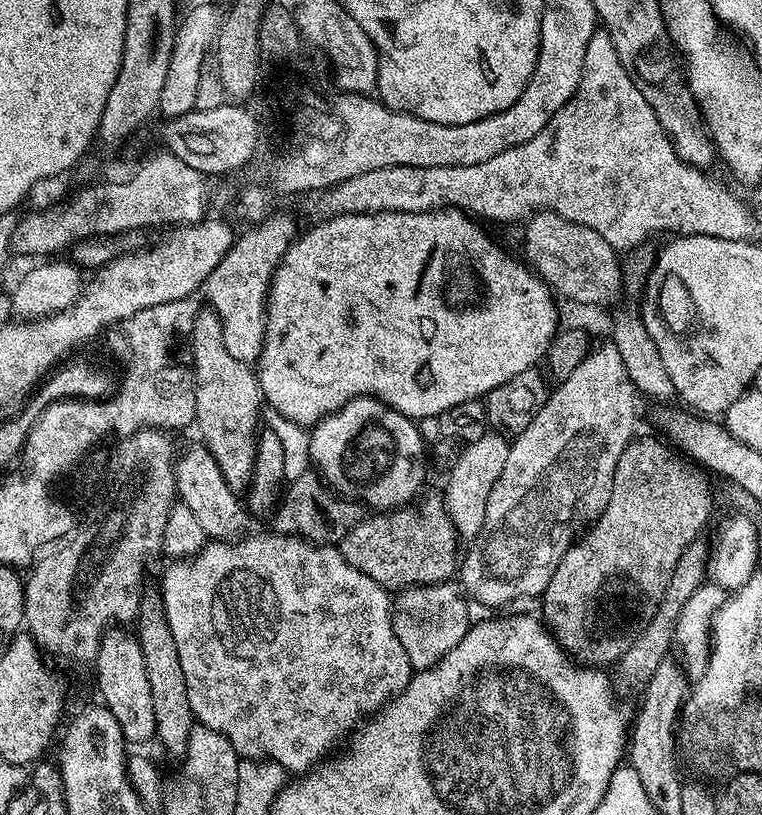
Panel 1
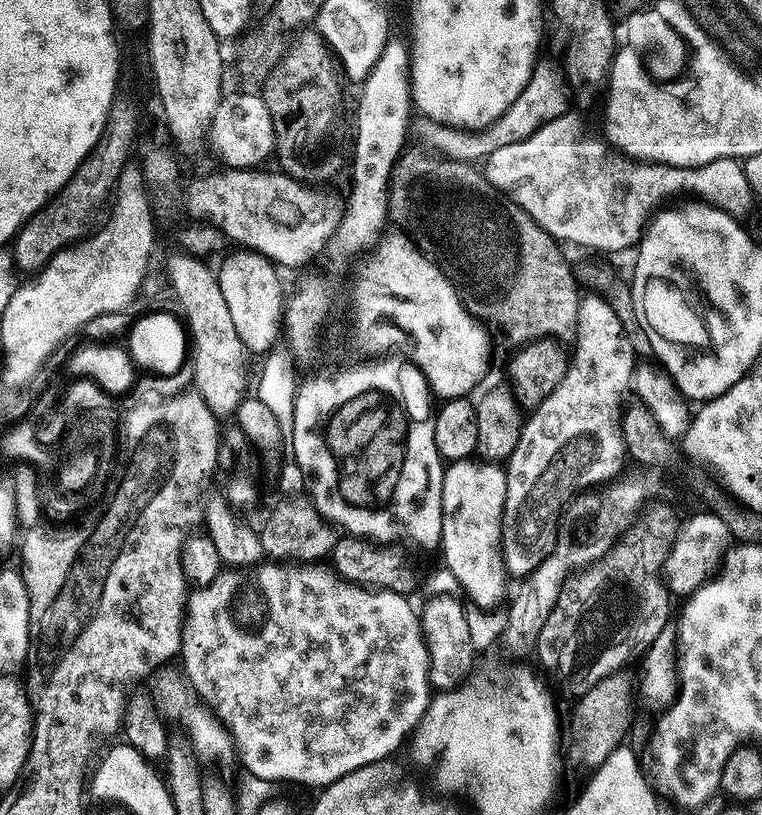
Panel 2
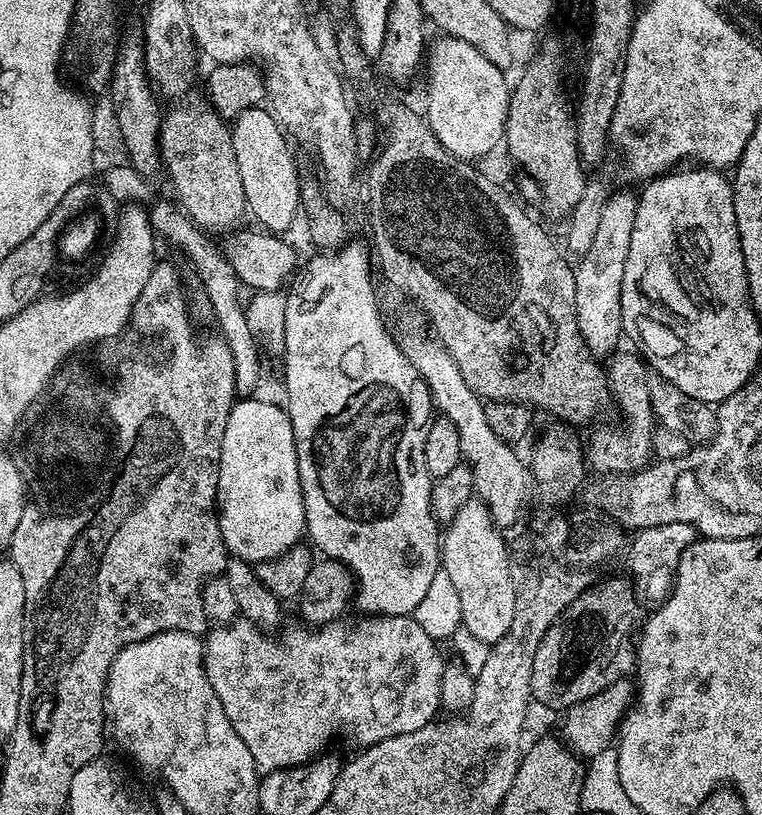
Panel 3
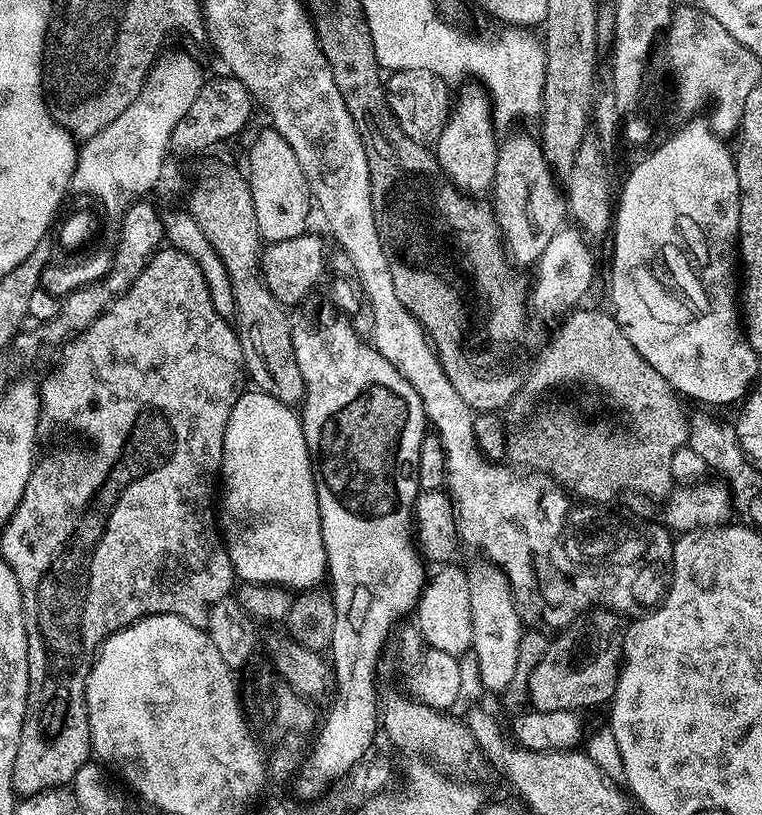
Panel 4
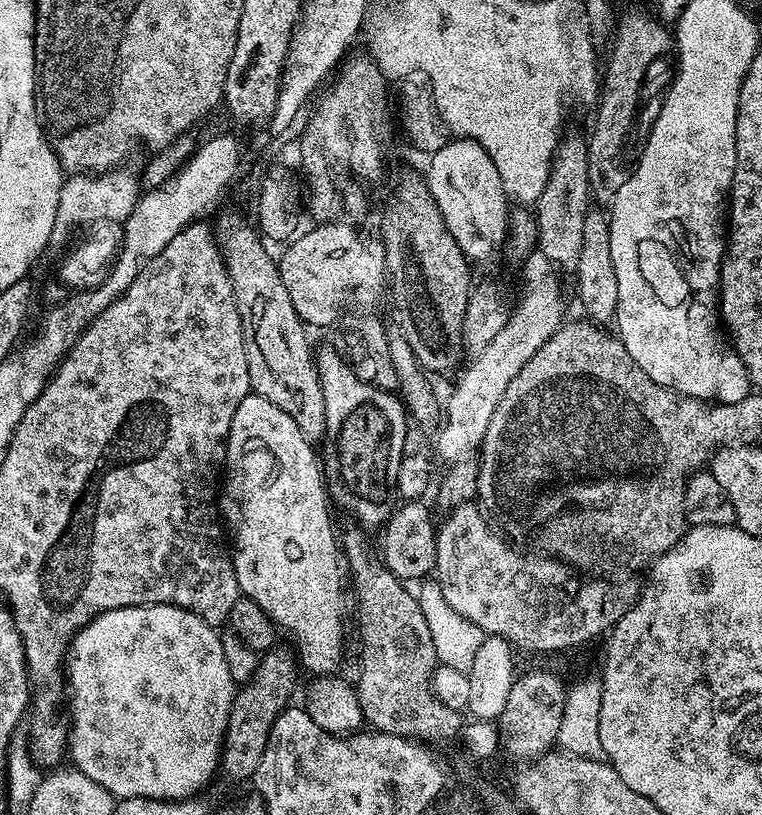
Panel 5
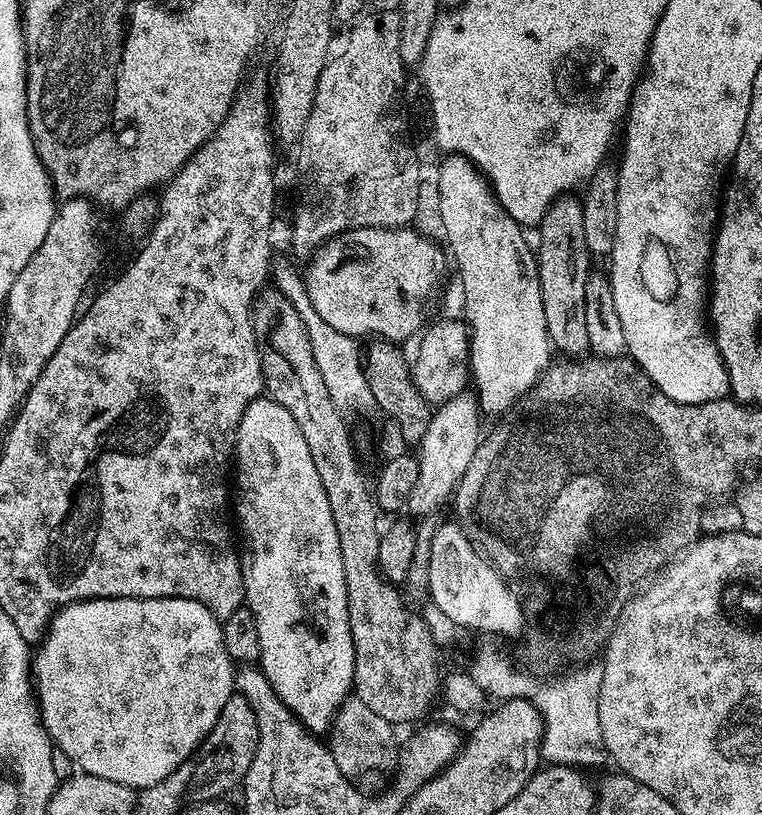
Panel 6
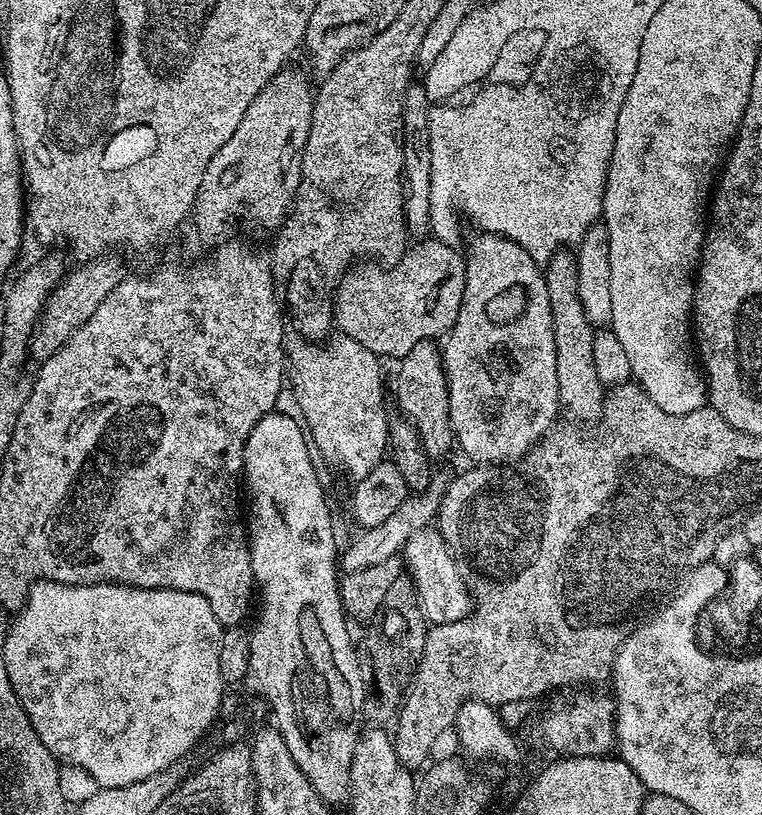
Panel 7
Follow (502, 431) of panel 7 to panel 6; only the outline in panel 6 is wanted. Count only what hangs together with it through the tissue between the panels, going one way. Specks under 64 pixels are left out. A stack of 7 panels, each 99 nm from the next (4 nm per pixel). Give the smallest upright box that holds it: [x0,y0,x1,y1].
[436,156,554,418]

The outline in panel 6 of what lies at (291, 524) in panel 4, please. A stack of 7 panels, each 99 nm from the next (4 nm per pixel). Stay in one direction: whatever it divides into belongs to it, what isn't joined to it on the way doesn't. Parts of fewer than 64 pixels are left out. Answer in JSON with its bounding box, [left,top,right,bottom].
[234,398,354,734]

